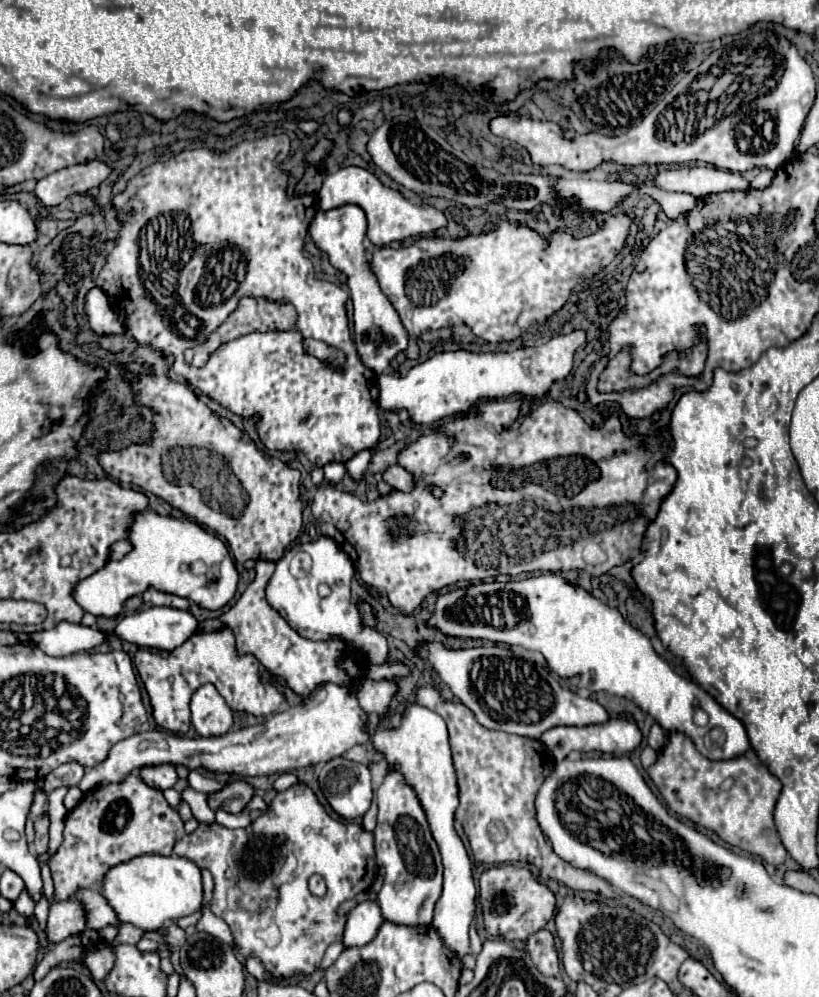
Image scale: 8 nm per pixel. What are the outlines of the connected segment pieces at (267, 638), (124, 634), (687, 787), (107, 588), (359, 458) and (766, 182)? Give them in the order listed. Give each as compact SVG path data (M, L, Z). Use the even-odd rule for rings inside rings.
M256 562L256 578L240 596L230 612L222 614L220 620L234 632L236 636L236 650L240 654L254 654L274 676L286 680L286 684L300 696L308 696L318 684L334 682L346 684L346 674L336 668L336 662L344 656L354 656L342 640L326 640L314 642L302 638L298 632L290 628L290 624L266 602L264 588L274 572L274 562Z
M162 606L162 608L144 608L142 612L120 618L116 626L116 636L138 646L172 652L174 648L182 646L196 632L196 628L198 628L198 622L188 610L172 610L168 606Z
M672 732L658 754L658 760L648 768L648 774L670 810L678 816L716 832L730 846L738 846L754 856L760 856L768 864L784 864L786 850L774 826L774 806L782 784L758 760L752 748L738 758L710 762L696 750L690 736Z
M150 508L138 510L128 526L128 540L132 550L118 562L108 562L96 574L88 576L74 588L74 600L90 614L104 618L118 618L128 598L146 592L150 586L186 598L204 610L222 610L238 590L238 570L226 544L214 534L206 532L194 520L158 514ZM202 562L206 572L194 574L192 564Z
M362 450L360 454L356 454L356 458L352 458L352 460L346 462L346 468L348 468L348 472L350 472L350 476L352 476L354 480L362 478L362 474L364 474L370 458L372 458L370 450Z
M762 168L760 170L760 174L756 174L754 178L752 178L752 182L750 182L750 188L756 188L756 190L762 190L762 188L768 188L770 184L772 184L772 178L774 178L774 170L766 170L766 168Z

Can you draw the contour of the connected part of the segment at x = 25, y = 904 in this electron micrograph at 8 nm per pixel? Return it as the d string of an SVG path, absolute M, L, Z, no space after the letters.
M24 890L24 894L20 894L20 898L14 902L14 910L24 916L26 920L32 920L34 918L34 902L32 898L28 898L28 892Z

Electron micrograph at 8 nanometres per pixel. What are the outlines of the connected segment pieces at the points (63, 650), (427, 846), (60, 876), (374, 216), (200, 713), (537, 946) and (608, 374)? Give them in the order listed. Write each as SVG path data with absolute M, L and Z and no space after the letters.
M60 622L60 626L52 630L30 634L30 640L48 656L68 656L98 646L100 642L104 642L104 634L96 628L86 628L82 624Z
M388 772L378 788L378 824L374 830L374 846L378 872L384 878L384 886L378 892L378 904L384 918L404 926L428 926L432 922L434 906L442 894L444 868L424 810L414 790L398 772Z
M130 774L122 784L108 784L102 788L96 788L80 800L80 804L66 814L66 828L64 828L64 842L60 844L58 852L50 856L48 866L54 878L54 896L56 900L66 900L74 890L78 888L92 888L98 890L100 878L108 870L108 866L114 866L116 862L124 862L128 858L134 858L136 854L172 854L172 846L184 836L184 822L176 808L172 808L160 790L150 788L144 784L140 774Z
M348 166L340 168L334 174L328 174L324 178L324 184L318 192L318 206L320 210L332 210L336 208L336 200L350 200L350 204L360 206L366 212L368 218L368 238L376 246L388 246L392 242L400 242L406 238L416 238L422 234L436 232L440 228L446 228L448 220L446 216L432 208L432 206L416 206L410 204L400 192L386 188L374 174L370 174L364 168Z
M204 684L194 692L190 710L192 710L192 726L204 738L224 736L226 732L230 732L234 724L230 706L224 702L224 698L212 684Z
M540 930L536 934L532 934L526 940L526 950L532 954L532 960L536 962L538 970L542 974L552 974L552 976L560 976L560 960L554 948L554 938L550 932Z
M628 350L620 352L616 358L609 360L605 370L601 373L597 385L597 389L602 392L623 392L624 390L634 391L636 389L646 388L652 384L652 380L656 380L658 376L654 372L650 372L648 376L638 376L634 378L628 370L630 366L630 358L628 358Z

